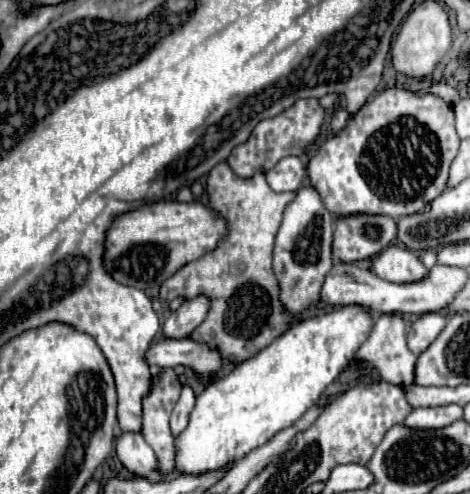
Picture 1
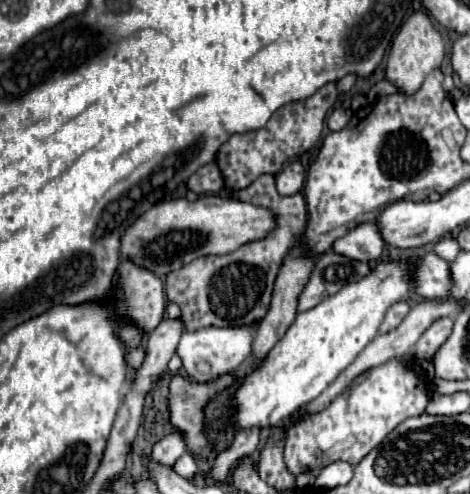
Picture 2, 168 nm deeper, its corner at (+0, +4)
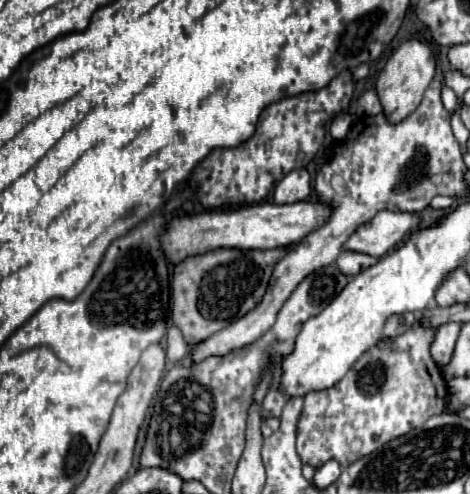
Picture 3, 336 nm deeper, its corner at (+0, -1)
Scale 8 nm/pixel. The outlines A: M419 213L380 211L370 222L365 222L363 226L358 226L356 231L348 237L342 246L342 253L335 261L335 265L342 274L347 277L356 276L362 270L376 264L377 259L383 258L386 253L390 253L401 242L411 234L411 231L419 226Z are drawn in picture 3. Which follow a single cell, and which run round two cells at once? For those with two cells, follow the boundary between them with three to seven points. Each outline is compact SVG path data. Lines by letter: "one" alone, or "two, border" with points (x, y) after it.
A: two, border (343, 251), (360, 251), (368, 253), (376, 259)

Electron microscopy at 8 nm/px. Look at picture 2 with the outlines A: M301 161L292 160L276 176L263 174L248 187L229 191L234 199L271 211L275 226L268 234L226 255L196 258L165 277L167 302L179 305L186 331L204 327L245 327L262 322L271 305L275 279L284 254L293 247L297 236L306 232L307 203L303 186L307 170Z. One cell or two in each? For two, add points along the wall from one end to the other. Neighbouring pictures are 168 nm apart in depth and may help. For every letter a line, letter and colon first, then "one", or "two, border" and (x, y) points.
A: two, border (275, 176), (275, 186), (281, 194), (302, 192)

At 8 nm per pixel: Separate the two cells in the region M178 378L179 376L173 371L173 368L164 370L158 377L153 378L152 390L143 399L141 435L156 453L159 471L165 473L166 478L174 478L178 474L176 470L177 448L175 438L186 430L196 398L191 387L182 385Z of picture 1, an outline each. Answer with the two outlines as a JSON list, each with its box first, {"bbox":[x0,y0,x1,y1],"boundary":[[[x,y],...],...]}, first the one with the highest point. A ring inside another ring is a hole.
[{"bbox":[141,368,182,478],"boundary":[[[173,368],[164,370],[158,377],[153,378],[152,390],[147,397],[143,399],[143,420],[141,435],[144,441],[152,447],[158,458],[159,471],[165,473],[166,478],[174,478],[178,472],[176,470],[177,448],[175,437],[172,436],[169,426],[169,419],[176,402],[180,398],[182,385],[178,380],[179,376],[173,371]]]},{"bbox":[169,386,195,438],"boundary":[[[182,386],[180,398],[176,402],[169,419],[170,431],[173,437],[177,438],[180,436],[180,433],[186,430],[190,412],[192,412],[192,408],[195,405],[195,398],[195,393],[193,393],[190,386]]]}]

